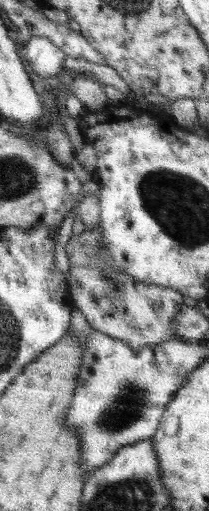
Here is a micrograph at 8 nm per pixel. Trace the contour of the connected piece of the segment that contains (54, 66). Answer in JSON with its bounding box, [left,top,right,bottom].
[24,37,65,78]

